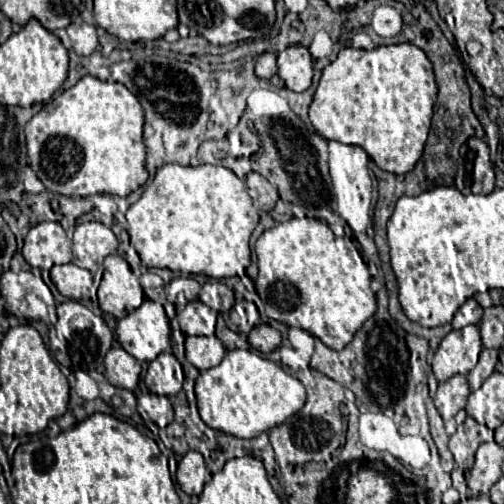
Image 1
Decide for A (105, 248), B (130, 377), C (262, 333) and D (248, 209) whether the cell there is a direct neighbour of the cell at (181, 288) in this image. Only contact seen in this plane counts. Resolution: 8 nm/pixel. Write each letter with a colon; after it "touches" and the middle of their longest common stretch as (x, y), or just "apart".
A: apart
B: apart
C: apart
D: touches (183, 277)

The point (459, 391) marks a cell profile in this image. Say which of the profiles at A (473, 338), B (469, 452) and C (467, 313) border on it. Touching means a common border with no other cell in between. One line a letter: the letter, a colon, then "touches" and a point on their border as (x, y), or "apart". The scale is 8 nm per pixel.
A: touches (452, 376)
B: touches (453, 417)
C: apart

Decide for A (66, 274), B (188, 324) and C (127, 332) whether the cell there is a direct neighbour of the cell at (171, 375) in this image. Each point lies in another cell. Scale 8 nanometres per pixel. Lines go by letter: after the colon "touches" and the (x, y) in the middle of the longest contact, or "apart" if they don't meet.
A: apart
B: apart
C: touches (157, 356)

